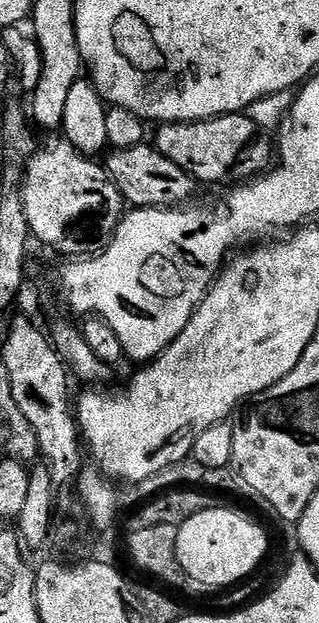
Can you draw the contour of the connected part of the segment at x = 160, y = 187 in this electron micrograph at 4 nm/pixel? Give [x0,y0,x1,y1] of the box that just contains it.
[107,144,198,209]

